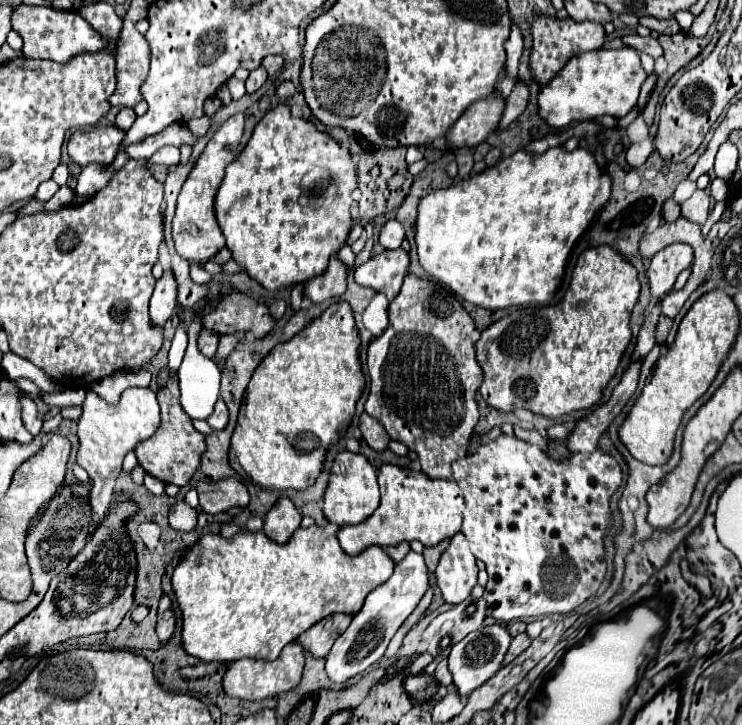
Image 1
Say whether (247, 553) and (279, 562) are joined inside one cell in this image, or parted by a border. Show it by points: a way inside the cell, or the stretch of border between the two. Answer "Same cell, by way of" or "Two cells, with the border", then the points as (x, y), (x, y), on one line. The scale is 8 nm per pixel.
Same cell, by way of (263, 565)

